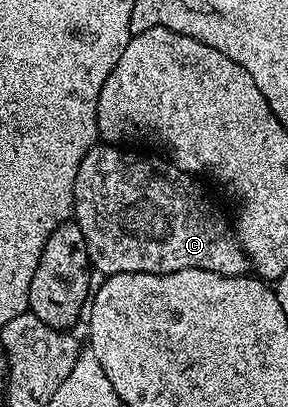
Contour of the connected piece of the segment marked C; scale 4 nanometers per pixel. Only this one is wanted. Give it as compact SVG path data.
M96 144L81 160L77 180L75 181L75 208L73 220L81 228L85 238L86 254L90 258L91 267L96 273L103 276L120 274L121 272L145 272L146 274L168 274L185 268L201 268L209 272L217 272L225 276L243 276L248 273L249 263L247 253L241 248L239 238L235 234L234 225L215 207L215 202L203 191L204 183L196 175L186 174L181 168L177 168L166 157L152 156L147 152L134 154L134 149L124 148L119 144Z

